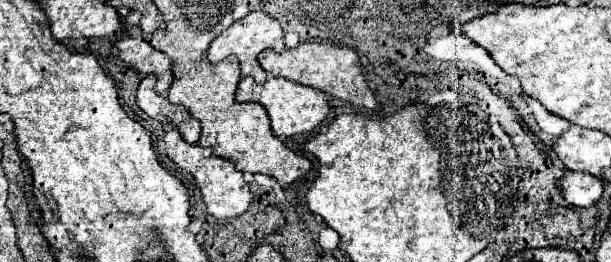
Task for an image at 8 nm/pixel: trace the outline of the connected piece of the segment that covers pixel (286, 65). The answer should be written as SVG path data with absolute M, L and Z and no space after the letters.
M306 42L306 44L298 44L296 48L284 50L280 54L274 52L274 50L264 50L264 52L258 54L258 62L270 78L274 78L274 76L286 78L286 80L328 92L330 96L346 100L354 106L362 106L366 110L380 110L380 104L376 102L374 94L370 92L370 88L366 86L366 80L362 76L360 58L352 48Z

